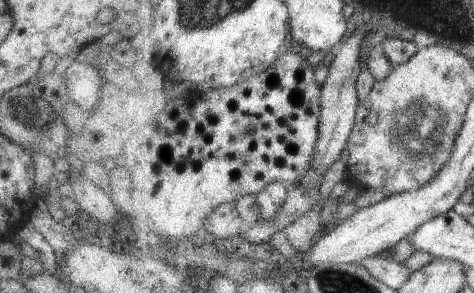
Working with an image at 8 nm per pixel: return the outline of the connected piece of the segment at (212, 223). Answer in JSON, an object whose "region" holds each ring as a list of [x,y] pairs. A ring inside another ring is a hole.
{"region":[[[225,203],[208,216],[203,232],[208,232],[218,239],[231,239],[236,234],[242,235],[240,230],[242,220],[234,203]]]}

